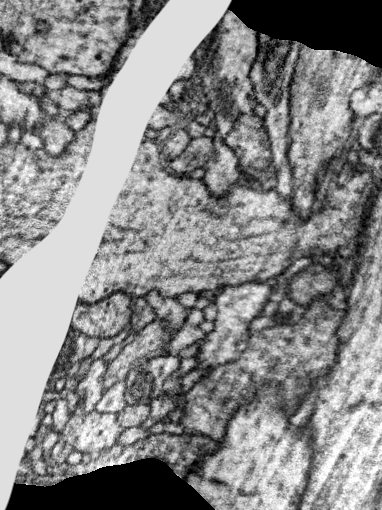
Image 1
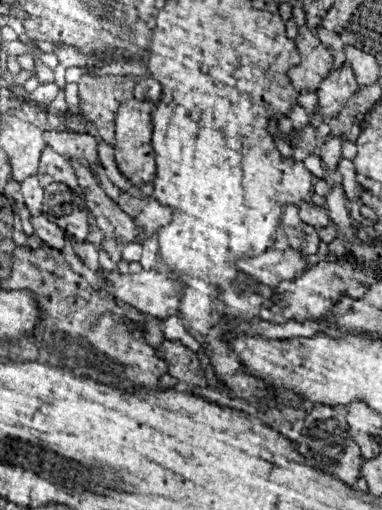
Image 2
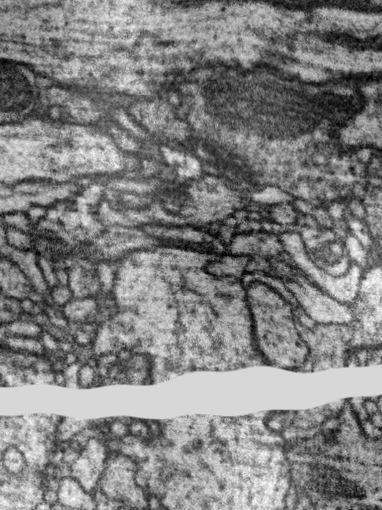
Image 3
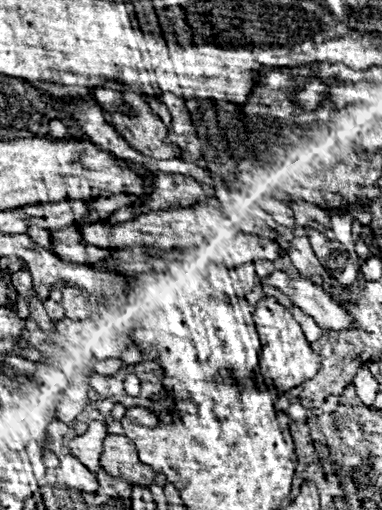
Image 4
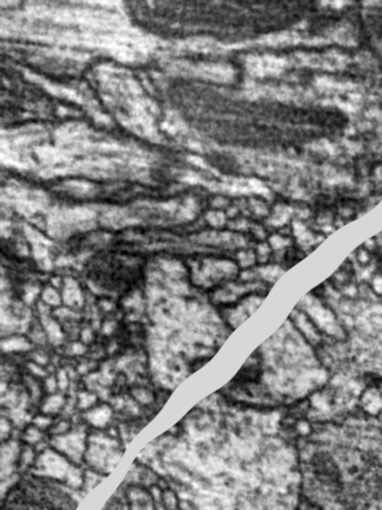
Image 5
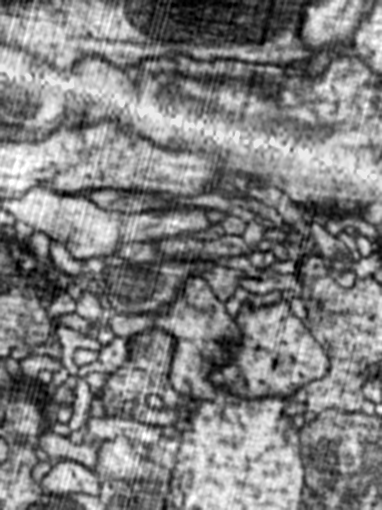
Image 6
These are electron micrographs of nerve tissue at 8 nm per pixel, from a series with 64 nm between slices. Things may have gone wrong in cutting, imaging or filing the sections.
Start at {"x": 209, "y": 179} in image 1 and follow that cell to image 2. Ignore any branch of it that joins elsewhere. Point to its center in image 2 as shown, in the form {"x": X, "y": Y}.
{"x": 272, "y": 266}

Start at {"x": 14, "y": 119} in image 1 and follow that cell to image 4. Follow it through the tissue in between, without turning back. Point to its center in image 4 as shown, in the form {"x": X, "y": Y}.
{"x": 87, "y": 448}

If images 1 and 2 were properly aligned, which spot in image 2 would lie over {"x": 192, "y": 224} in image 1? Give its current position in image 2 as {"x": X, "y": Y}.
{"x": 228, "y": 240}

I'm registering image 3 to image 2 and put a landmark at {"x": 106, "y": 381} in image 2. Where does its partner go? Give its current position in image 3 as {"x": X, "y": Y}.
{"x": 237, "y": 79}

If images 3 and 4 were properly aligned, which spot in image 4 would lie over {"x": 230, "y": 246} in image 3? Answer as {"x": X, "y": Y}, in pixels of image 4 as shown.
{"x": 237, "y": 255}

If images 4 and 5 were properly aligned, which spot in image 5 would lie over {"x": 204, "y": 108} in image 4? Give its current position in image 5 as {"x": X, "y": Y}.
{"x": 201, "y": 94}

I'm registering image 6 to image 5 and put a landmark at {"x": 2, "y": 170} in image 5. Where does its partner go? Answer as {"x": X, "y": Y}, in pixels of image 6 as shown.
{"x": 25, "y": 185}

